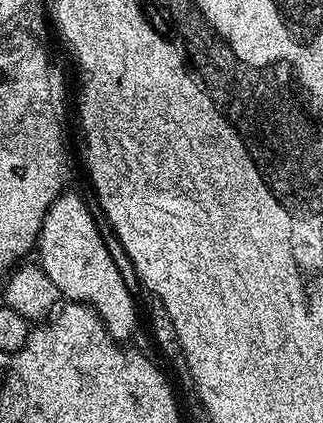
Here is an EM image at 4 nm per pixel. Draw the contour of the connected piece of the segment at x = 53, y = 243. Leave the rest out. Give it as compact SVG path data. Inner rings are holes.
M62 191L49 204L49 209L41 220L41 230L35 246L36 260L47 279L59 287L66 302L89 305L97 312L114 341L128 342L128 337L137 329L137 305L133 302L133 293L129 290L92 211L85 206L85 201L79 194L69 192Z

